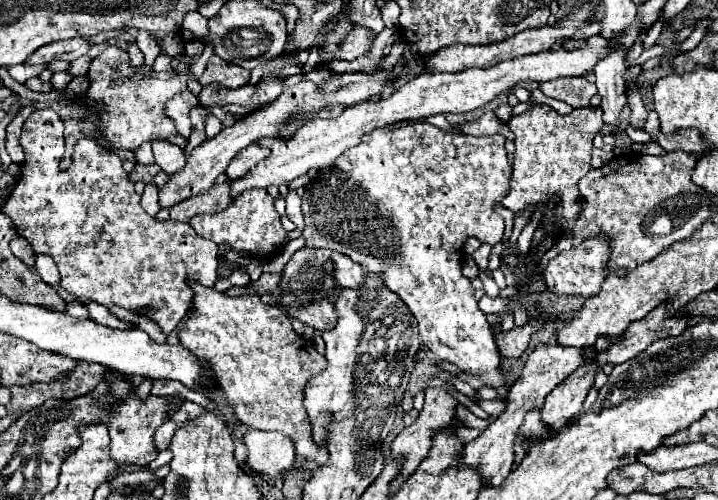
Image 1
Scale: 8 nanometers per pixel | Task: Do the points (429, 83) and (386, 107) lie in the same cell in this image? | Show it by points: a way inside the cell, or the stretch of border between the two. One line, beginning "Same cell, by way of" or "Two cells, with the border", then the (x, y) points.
Same cell, by way of (413, 90)

